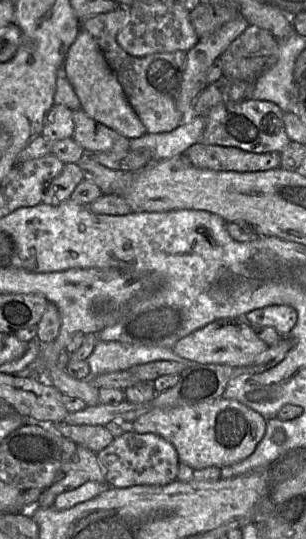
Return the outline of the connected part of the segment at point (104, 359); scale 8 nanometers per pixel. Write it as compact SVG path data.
M100 340L86 360L90 367L90 378L104 373L128 370L134 365L158 360L176 361L187 367L196 363L178 356L169 348Z

